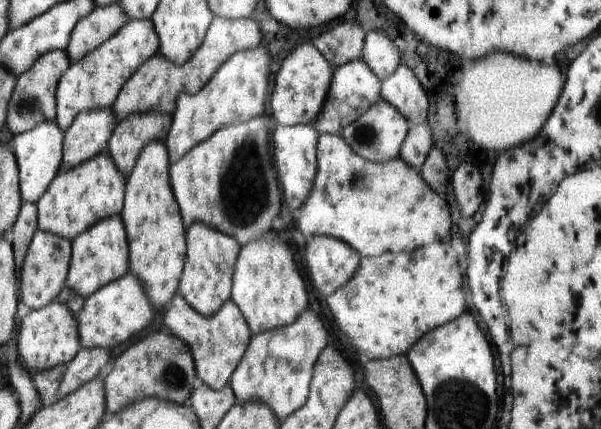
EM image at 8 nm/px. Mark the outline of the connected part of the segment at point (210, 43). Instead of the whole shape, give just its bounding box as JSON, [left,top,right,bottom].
[112,16,263,121]

